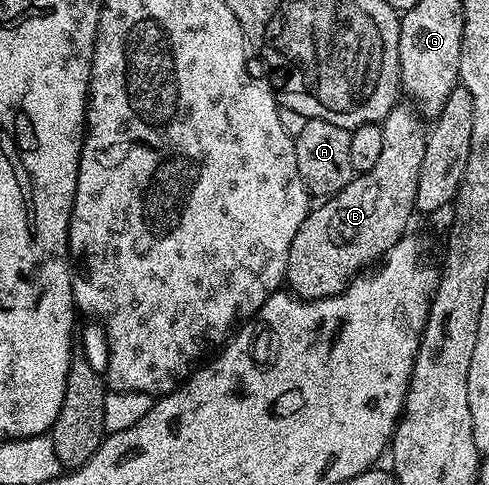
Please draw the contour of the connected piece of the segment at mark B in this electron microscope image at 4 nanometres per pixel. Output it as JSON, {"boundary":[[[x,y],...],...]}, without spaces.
{"boundary":[[[398,104],[384,117],[382,156],[378,156],[378,164],[374,164],[370,172],[356,174],[352,182],[346,184],[346,188],[342,188],[342,192],[316,204],[320,206],[313,205],[309,209],[306,220],[302,220],[298,232],[294,232],[288,257],[286,286],[297,298],[311,300],[332,298],[335,294],[341,294],[353,278],[375,267],[388,250],[394,248],[394,244],[398,244],[398,240],[409,233],[408,221],[416,210],[418,172],[422,172],[422,156],[426,152],[428,136],[425,119],[411,105],[408,106]]]}

